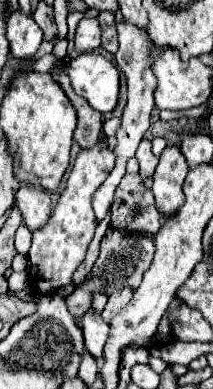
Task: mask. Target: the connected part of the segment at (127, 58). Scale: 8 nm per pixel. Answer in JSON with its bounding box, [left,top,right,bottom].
[92,22,156,220]

